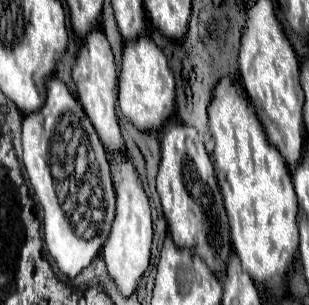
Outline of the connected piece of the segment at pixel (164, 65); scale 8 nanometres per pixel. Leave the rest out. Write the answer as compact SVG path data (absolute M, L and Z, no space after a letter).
M139 36L137 40L125 42L123 62L119 72L119 108L127 120L139 130L155 132L165 120L175 116L175 80L169 62L161 48L149 38Z

